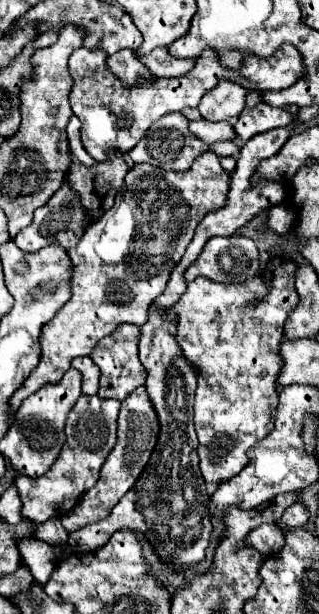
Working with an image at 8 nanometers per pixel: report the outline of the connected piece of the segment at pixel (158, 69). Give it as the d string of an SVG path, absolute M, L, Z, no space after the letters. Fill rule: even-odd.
M167 47L155 49L151 55L143 57L145 63L157 77L181 77L195 67L195 59L175 59L167 55Z

